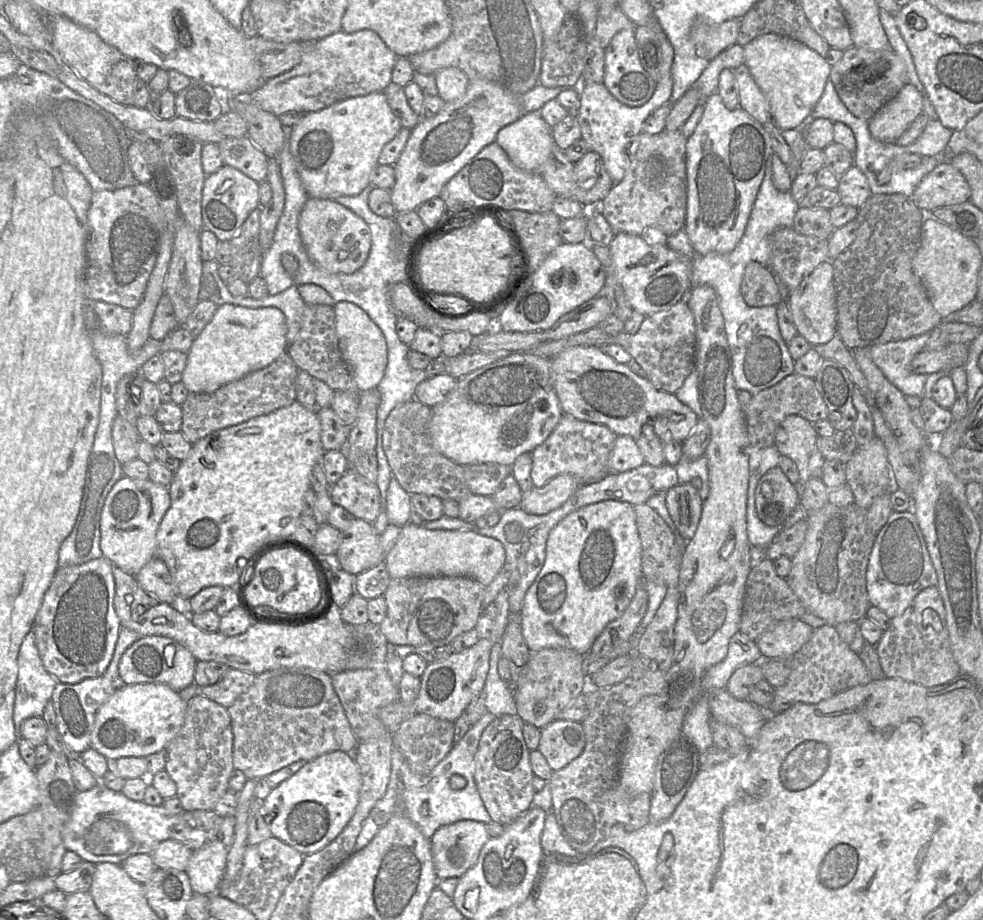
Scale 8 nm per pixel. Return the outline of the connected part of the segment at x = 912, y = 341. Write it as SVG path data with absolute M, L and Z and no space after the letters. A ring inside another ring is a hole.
M930 332L905 340L873 345L869 348L874 364L905 396L922 398L924 395L929 374L914 373L911 362L925 349L929 337Z

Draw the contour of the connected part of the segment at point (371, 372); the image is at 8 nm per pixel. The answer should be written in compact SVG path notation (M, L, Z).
M348 301L335 303L336 336L341 355L348 365L358 392L375 388L384 376L387 366L387 343L381 329L359 306Z

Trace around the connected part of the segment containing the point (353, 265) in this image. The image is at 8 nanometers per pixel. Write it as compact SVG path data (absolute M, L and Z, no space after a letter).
M309 197L298 221L298 229L309 257L330 273L352 274L366 262L371 249L368 224L334 199Z

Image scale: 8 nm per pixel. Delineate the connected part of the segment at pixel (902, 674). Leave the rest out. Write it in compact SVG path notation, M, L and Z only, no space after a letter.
M937 586L922 590L901 615L892 618L875 648L887 678L934 687L954 680L961 673L951 651L946 611Z

